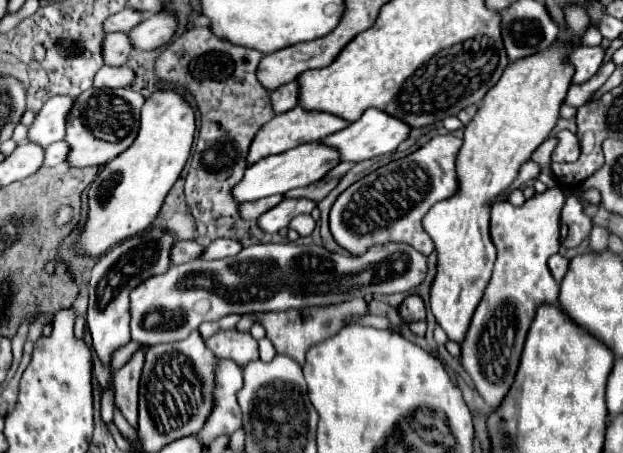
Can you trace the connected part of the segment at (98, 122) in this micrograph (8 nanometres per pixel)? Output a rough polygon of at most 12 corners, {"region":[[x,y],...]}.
{"region":[[131,88],[79,94],[69,166],[105,166],[139,130]]}

